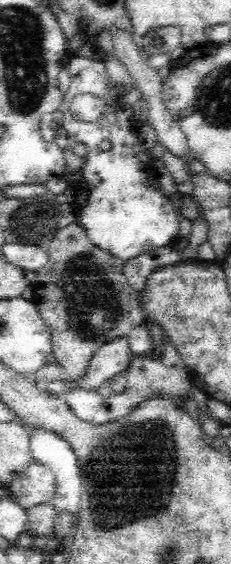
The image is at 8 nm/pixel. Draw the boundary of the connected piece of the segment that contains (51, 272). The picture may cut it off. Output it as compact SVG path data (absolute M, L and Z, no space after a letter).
M69 224L61 228L51 244L47 246L49 262L37 272L37 284L33 286L33 304L37 306L45 326L49 328L51 340L53 340L53 354L51 362L63 368L61 380L65 382L81 382L83 376L87 376L89 360L93 358L93 352L117 338L129 336L137 326L147 326L145 308L139 302L139 292L129 286L123 266L125 262L99 246L95 246L85 228L81 224Z

